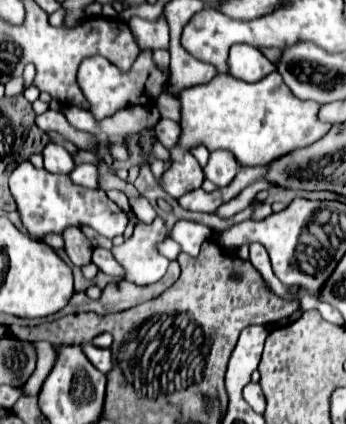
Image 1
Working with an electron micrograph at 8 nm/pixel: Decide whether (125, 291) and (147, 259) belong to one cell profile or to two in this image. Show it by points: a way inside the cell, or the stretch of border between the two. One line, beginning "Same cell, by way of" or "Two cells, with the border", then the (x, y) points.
Two cells, with the border (125, 279), (138, 286), (155, 284), (167, 274), (171, 261)

